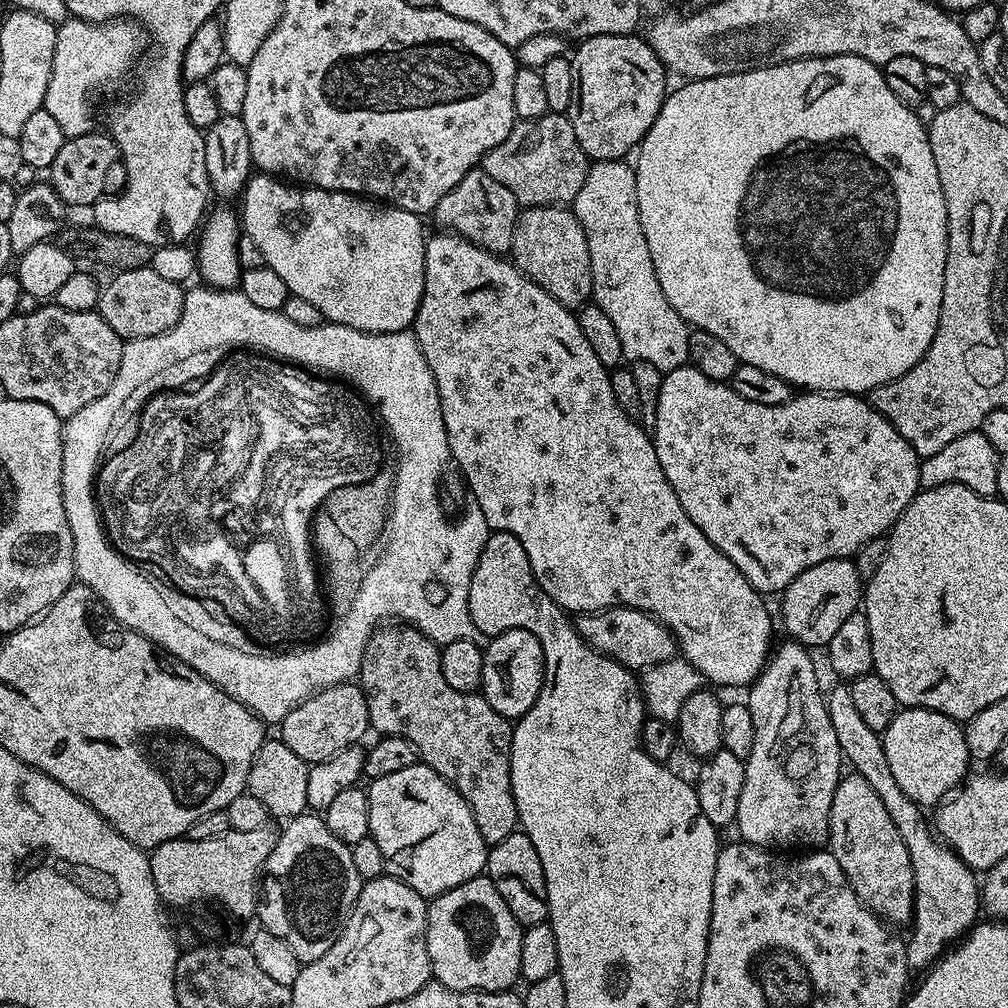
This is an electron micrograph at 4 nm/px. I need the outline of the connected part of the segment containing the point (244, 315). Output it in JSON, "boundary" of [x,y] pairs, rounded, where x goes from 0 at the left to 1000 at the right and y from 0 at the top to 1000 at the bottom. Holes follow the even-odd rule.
{"boundary":[[[197,284],[198,286],[187,286],[183,292],[183,303],[181,304],[181,312],[177,315],[177,319],[169,327],[165,327],[156,333],[149,335],[133,335],[132,337],[123,338],[123,346],[121,347],[121,359],[117,363],[117,371],[113,375],[113,379],[109,383],[109,387],[105,387],[105,391],[101,391],[101,395],[93,395],[93,399],[89,399],[89,403],[81,403],[81,407],[77,407],[77,411],[66,414],[63,418],[62,424],[62,502],[65,502],[65,518],[69,522],[69,530],[73,534],[73,558],[75,559],[75,575],[86,581],[96,596],[105,604],[111,614],[118,617],[122,623],[133,625],[137,629],[141,629],[148,637],[155,640],[156,644],[162,645],[168,651],[173,651],[181,656],[185,661],[188,661],[192,665],[196,665],[196,669],[203,671],[208,677],[212,677],[224,688],[228,688],[228,692],[232,692],[236,696],[240,696],[240,700],[244,700],[253,710],[265,716],[267,719],[277,719],[279,714],[284,712],[284,708],[288,708],[288,704],[292,704],[292,700],[296,700],[306,690],[311,690],[313,687],[317,687],[320,683],[326,683],[332,679],[343,679],[352,676],[357,669],[359,661],[359,649],[363,645],[363,637],[369,632],[371,624],[378,617],[393,616],[402,619],[408,619],[414,623],[419,629],[423,629],[426,633],[433,636],[434,639],[439,641],[450,637],[451,635],[465,635],[471,639],[479,640],[482,630],[475,618],[466,613],[464,608],[464,586],[466,585],[466,573],[470,569],[470,562],[474,558],[474,554],[478,550],[478,542],[482,542],[482,534],[486,527],[482,514],[478,510],[476,503],[468,498],[465,504],[457,510],[453,516],[447,516],[440,509],[440,500],[437,497],[437,475],[440,472],[440,467],[446,461],[446,453],[444,450],[444,436],[442,435],[442,419],[438,419],[438,403],[435,395],[435,383],[431,379],[431,371],[427,367],[427,363],[423,359],[423,355],[419,351],[419,347],[415,343],[412,332],[408,328],[399,329],[356,329],[347,323],[339,323],[322,319],[315,323],[295,323],[289,315],[284,315],[281,308],[273,310],[272,308],[259,308],[257,304],[251,304],[244,296],[244,292],[240,292],[236,288],[219,288],[216,286],[207,286],[205,284]],[[206,341],[254,341],[254,344],[266,345],[267,348],[278,349],[279,352],[289,353],[290,356],[300,357],[300,365],[309,367],[312,363],[317,362],[319,365],[332,366],[333,369],[341,370],[347,373],[349,377],[353,377],[354,381],[360,382],[360,389],[366,399],[371,402],[372,408],[375,410],[377,417],[380,418],[382,426],[387,427],[387,437],[392,441],[392,451],[395,455],[391,460],[392,479],[389,482],[388,499],[387,499],[387,522],[389,518],[389,537],[385,536],[381,540],[381,549],[377,552],[373,563],[366,563],[361,569],[365,572],[365,578],[361,579],[360,586],[352,597],[349,607],[346,607],[345,613],[337,619],[336,624],[332,626],[332,630],[322,630],[320,633],[314,634],[313,637],[307,638],[305,641],[294,641],[289,645],[268,645],[266,650],[262,651],[262,655],[258,655],[258,651],[242,651],[242,647],[230,647],[230,643],[218,643],[215,633],[204,633],[204,629],[199,629],[197,625],[192,625],[192,621],[188,621],[188,617],[181,617],[181,613],[177,613],[177,609],[173,609],[171,598],[153,582],[153,577],[149,577],[149,573],[145,573],[134,560],[127,555],[126,552],[116,548],[111,542],[111,537],[107,535],[107,529],[103,527],[103,517],[99,514],[99,505],[95,498],[94,482],[95,470],[91,467],[91,463],[95,458],[95,449],[99,447],[102,439],[104,429],[107,427],[108,418],[111,418],[112,410],[119,405],[119,397],[123,397],[123,393],[127,393],[127,389],[131,389],[131,385],[135,385],[135,381],[139,381],[139,377],[147,377],[147,373],[151,373],[151,369],[159,369],[159,365],[163,365],[163,361],[171,361],[171,357],[179,357],[179,353],[183,353],[183,349],[194,349],[194,345],[206,345]]]}

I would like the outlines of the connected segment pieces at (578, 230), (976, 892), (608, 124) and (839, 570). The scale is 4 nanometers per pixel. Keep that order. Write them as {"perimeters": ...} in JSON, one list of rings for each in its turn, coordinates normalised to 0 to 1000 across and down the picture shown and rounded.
{"perimeters":[[[[566,205],[520,206],[510,224],[506,257],[559,306],[574,308],[587,298],[585,244],[581,244],[581,232]]],[[[837,677],[830,680],[830,683],[825,683],[822,687],[820,684],[819,687],[823,720],[827,720],[827,728],[831,728],[834,751],[840,757],[841,754],[845,757],[844,765],[848,769],[863,776],[863,781],[869,785],[871,792],[875,792],[875,800],[879,800],[891,827],[895,827],[895,835],[899,835],[909,880],[909,894],[903,914],[905,926],[899,929],[899,950],[902,961],[920,962],[968,920],[968,908],[974,905],[974,881],[970,876],[969,866],[958,859],[951,847],[929,828],[926,818],[917,814],[917,810],[913,807],[916,806],[914,799],[906,796],[899,784],[891,780],[891,775],[883,765],[874,727],[863,724],[863,720],[859,720],[859,715],[852,710],[842,680]]],[[[634,35],[626,36],[587,36],[570,45],[571,53],[566,53],[567,68],[571,74],[571,98],[569,105],[562,114],[569,125],[569,137],[573,137],[573,145],[583,154],[584,160],[618,159],[634,144],[645,129],[649,117],[653,117],[653,109],[659,104],[661,86],[659,63],[652,58],[642,39]]],[[[848,555],[820,556],[804,562],[804,565],[792,569],[792,573],[782,579],[773,595],[778,623],[786,630],[783,632],[803,645],[816,644],[835,622],[835,617],[854,602],[855,576]]]]}

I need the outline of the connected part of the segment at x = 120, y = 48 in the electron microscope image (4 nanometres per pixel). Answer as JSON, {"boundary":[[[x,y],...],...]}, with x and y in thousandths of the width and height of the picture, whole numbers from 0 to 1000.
{"boundary":[[[68,18],[56,29],[56,45],[54,46],[54,65],[50,69],[50,85],[46,85],[44,107],[62,125],[62,133],[80,135],[92,130],[91,98],[95,91],[115,83],[127,70],[130,72],[136,66],[137,61],[145,52],[145,33],[134,20],[120,18],[109,20],[101,24],[91,24],[86,18]]]}

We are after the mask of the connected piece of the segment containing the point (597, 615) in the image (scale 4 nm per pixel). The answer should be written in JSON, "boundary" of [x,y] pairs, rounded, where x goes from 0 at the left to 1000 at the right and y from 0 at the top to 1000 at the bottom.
{"boundary":[[[599,603],[596,607],[580,607],[570,612],[569,618],[571,628],[586,643],[612,655],[618,663],[626,663],[631,669],[638,668],[645,661],[653,661],[653,657],[668,654],[673,647],[667,626],[651,612],[631,603]]]}

